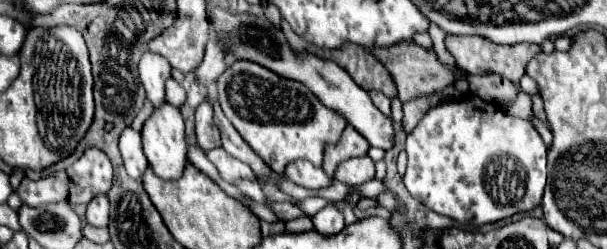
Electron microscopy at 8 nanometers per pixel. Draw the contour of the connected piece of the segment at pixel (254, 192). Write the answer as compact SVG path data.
M248 179L248 181L236 181L234 183L244 195L248 195L250 199L254 199L254 201L258 201L258 203L268 203L268 199L264 197L264 193L262 193L262 189L260 189L260 185L258 185L258 181L256 179Z

